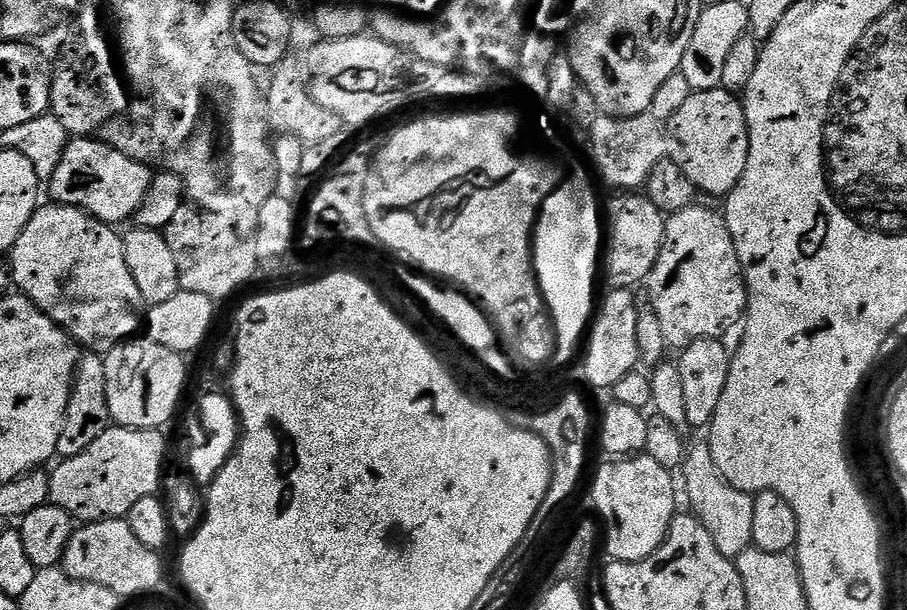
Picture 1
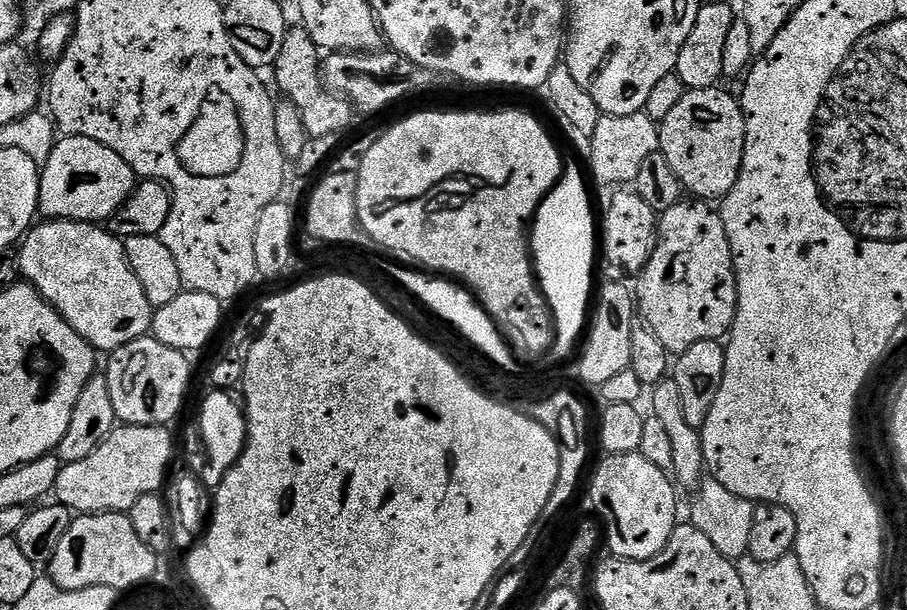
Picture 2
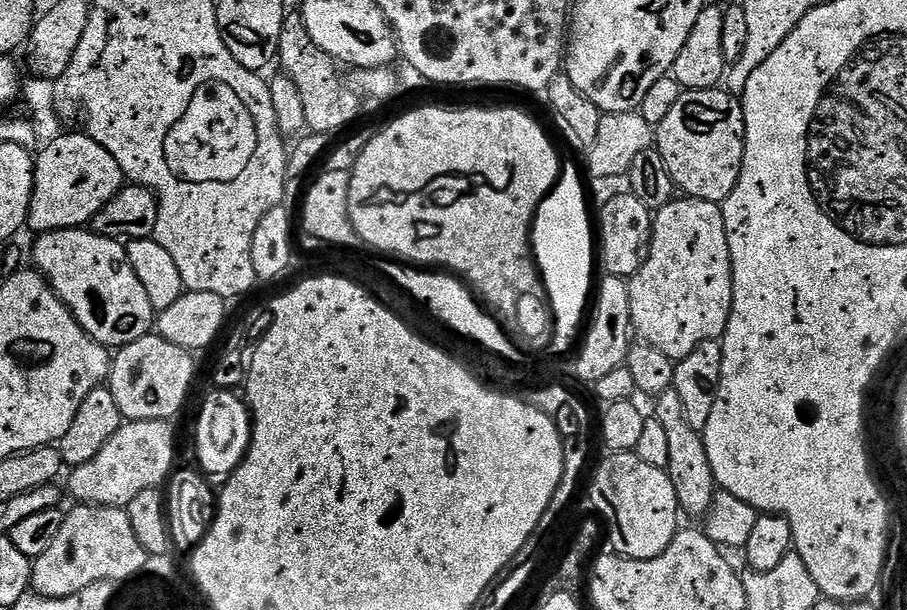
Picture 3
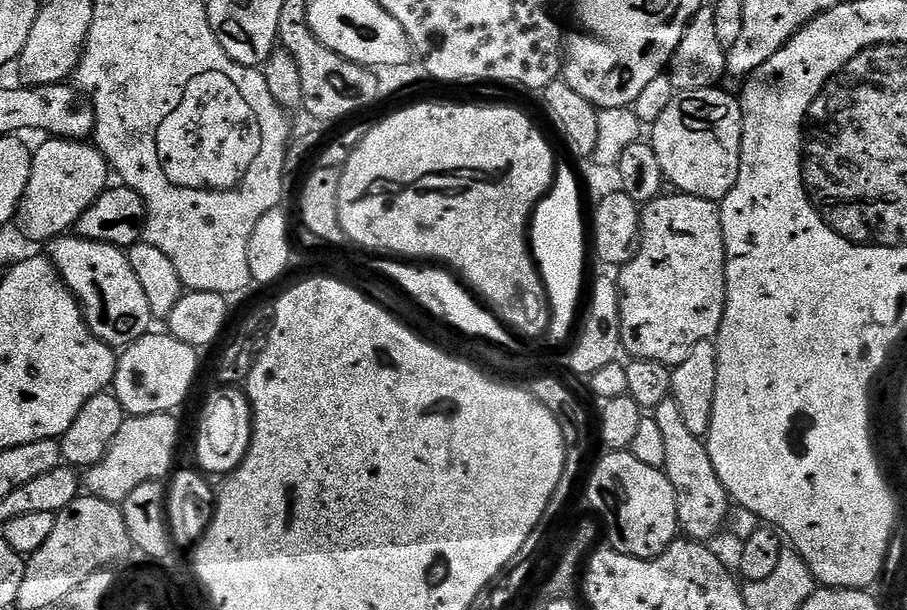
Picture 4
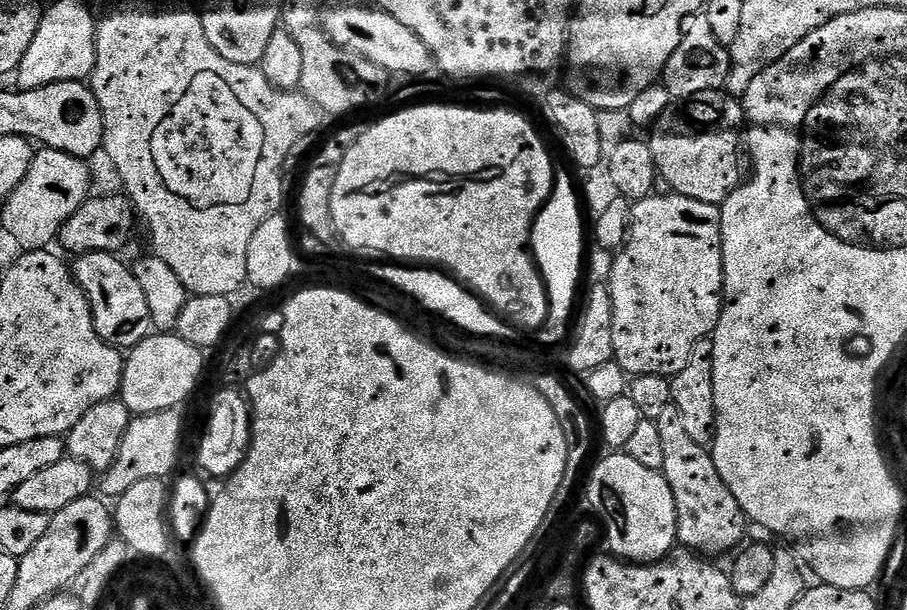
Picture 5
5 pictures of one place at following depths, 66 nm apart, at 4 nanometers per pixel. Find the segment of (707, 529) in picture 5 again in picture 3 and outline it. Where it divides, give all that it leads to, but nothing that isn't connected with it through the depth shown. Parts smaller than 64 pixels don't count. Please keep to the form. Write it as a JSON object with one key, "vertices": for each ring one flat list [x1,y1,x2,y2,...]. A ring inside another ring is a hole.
{"vertices":[[675,388,655,397,654,404,656,404,654,419,662,422,662,427,666,430,670,450,670,462,666,471,670,482,674,482,674,494,680,503,681,513,685,517,704,518,708,515,718,491,714,470,706,454,704,437,694,430,694,426,690,426,690,422,686,422,686,410,682,410,682,398,678,398]]}

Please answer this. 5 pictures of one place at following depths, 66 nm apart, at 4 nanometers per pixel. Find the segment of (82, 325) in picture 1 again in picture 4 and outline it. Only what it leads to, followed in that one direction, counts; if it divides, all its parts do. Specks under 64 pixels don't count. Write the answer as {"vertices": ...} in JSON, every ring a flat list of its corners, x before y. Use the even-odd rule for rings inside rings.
{"vertices":[[65,234,51,241,46,252,60,271,60,277,68,289,80,301,84,321,99,340,117,350,123,350,135,340,149,335,151,328,148,327,154,324,150,306,130,266,125,249,106,242,90,242,75,234]]}

